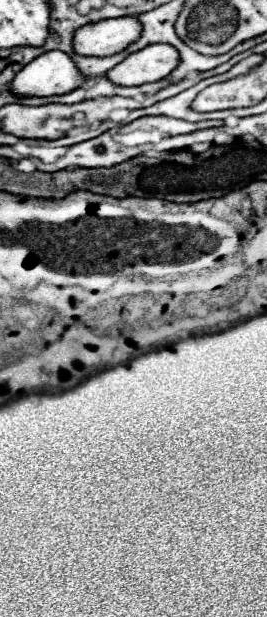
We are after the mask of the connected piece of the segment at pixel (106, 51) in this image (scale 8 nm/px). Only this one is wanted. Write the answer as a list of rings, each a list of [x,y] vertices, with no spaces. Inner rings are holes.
[[[133,16],[99,20],[75,30],[73,50],[81,56],[111,56],[125,50],[139,34],[141,24]]]

